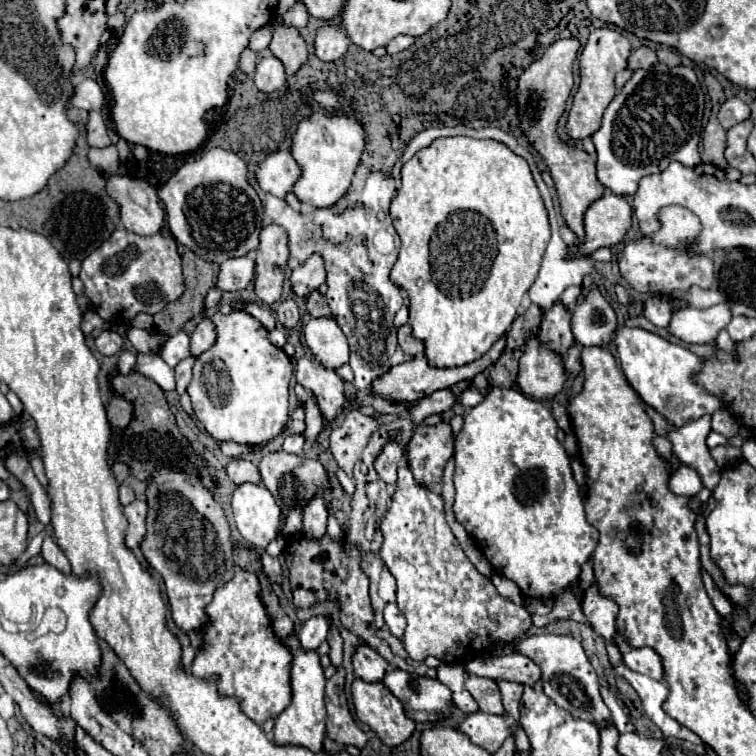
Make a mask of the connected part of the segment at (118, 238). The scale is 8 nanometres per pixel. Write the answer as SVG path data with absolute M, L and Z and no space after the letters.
M122 226L82 262L80 280L84 282L84 292L94 304L94 310L98 312L100 308L100 316L110 324L114 324L112 320L128 322L140 312L156 314L184 292L176 242L172 238L164 238L162 234L140 236Z

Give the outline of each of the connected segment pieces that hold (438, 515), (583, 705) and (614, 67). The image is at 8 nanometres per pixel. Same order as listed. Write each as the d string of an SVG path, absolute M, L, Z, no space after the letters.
M402 464L398 470L398 492L394 494L392 506L382 520L382 534L384 544L380 556L398 582L396 604L408 620L402 642L412 660L422 662L426 656L436 656L438 660L448 664L464 664L472 658L490 654L498 640L512 644L514 638L522 636L530 628L530 612L524 606L518 606L500 596L492 580L474 568L474 564L462 552L450 526L446 524L442 496L414 482L414 476L406 464Z
M540 634L540 636L530 636L524 642L520 642L516 646L518 652L526 654L528 658L532 658L540 668L542 668L542 684L544 684L544 692L550 696L550 700L568 710L574 718L580 720L588 720L592 724L596 724L598 728L608 728L614 726L612 714L606 708L606 704L602 702L600 696L600 688L596 682L596 672L588 660L588 656L582 650L582 644L572 638L572 636L554 636L554 634Z
M598 28L590 34L578 62L580 62L580 88L574 96L572 110L568 114L566 130L572 140L582 140L586 136L592 136L600 128L600 120L612 98L616 96L616 86L614 86L614 76L616 72L626 68L626 58L630 56L632 48L628 38L614 28Z

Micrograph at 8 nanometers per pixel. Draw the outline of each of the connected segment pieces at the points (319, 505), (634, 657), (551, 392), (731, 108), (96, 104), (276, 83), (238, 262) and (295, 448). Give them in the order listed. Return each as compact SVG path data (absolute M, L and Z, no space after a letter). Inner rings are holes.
M318 494L306 508L304 508L304 526L302 534L306 538L322 538L326 534L326 522L328 522L328 510L324 506L322 496Z
M644 646L644 648L634 648L628 654L624 654L624 662L630 670L638 670L640 674L646 674L654 680L662 680L664 678L664 666L662 666L662 658L660 654L656 654L656 650Z
M538 338L524 344L524 354L520 358L518 384L524 394L536 400L556 396L566 382L562 358L546 350Z
M728 98L722 106L720 106L720 112L718 112L718 120L720 124L728 130L732 128L734 124L738 122L744 122L750 118L750 108L746 102L742 102L740 98Z
M84 80L74 88L72 96L72 106L74 108L84 108L84 110L96 110L100 112L104 106L104 92L98 88L96 80Z
M276 56L262 58L254 72L254 84L262 92L276 92L286 84L284 64Z
M230 258L220 266L220 274L218 274L218 282L216 286L222 292L238 292L248 288L248 284L254 280L254 268L256 262L254 258Z
M288 436L284 440L284 452L290 452L290 454L302 454L304 452L304 436Z

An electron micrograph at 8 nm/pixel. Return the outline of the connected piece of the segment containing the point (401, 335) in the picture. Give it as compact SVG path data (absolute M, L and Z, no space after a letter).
M404 324L404 326L398 328L398 344L400 344L400 348L402 348L406 354L410 354L410 356L416 356L418 352L424 354L424 344L422 344L418 338L412 336L410 324Z

